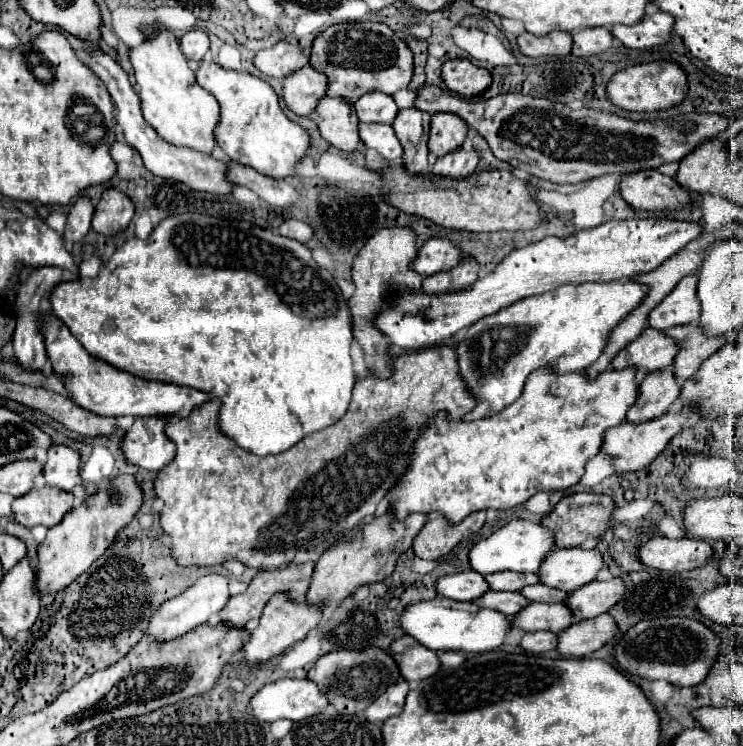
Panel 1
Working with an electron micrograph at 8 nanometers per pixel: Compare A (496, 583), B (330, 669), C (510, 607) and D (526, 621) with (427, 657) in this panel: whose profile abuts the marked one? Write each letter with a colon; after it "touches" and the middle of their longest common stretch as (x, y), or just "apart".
A: apart
B: touches (395, 662)
C: apart
D: apart

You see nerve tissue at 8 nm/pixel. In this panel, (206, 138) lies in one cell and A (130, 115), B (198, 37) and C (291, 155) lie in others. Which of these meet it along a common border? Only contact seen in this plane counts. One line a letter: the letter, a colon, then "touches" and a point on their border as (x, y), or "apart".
A: touches (162, 136)
B: touches (182, 52)
C: touches (216, 101)

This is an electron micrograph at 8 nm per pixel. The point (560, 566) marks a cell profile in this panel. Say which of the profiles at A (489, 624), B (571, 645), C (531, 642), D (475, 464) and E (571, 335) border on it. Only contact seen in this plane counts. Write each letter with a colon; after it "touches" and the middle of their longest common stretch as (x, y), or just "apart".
A: apart
B: apart
C: apart
D: apart
E: apart

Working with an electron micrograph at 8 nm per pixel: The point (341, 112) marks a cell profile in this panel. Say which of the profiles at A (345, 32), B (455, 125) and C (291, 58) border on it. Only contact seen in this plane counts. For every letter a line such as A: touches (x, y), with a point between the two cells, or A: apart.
A: touches (340, 97)
B: apart
C: apart

